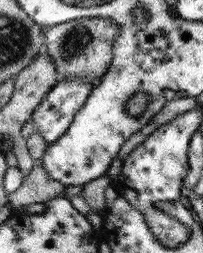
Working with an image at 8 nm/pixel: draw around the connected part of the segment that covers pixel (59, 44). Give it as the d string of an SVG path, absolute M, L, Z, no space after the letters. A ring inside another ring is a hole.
M77 18L53 27L47 27L46 53L56 65L61 81L65 79L87 79L96 83L101 79L113 59L114 40L120 27L109 18Z

